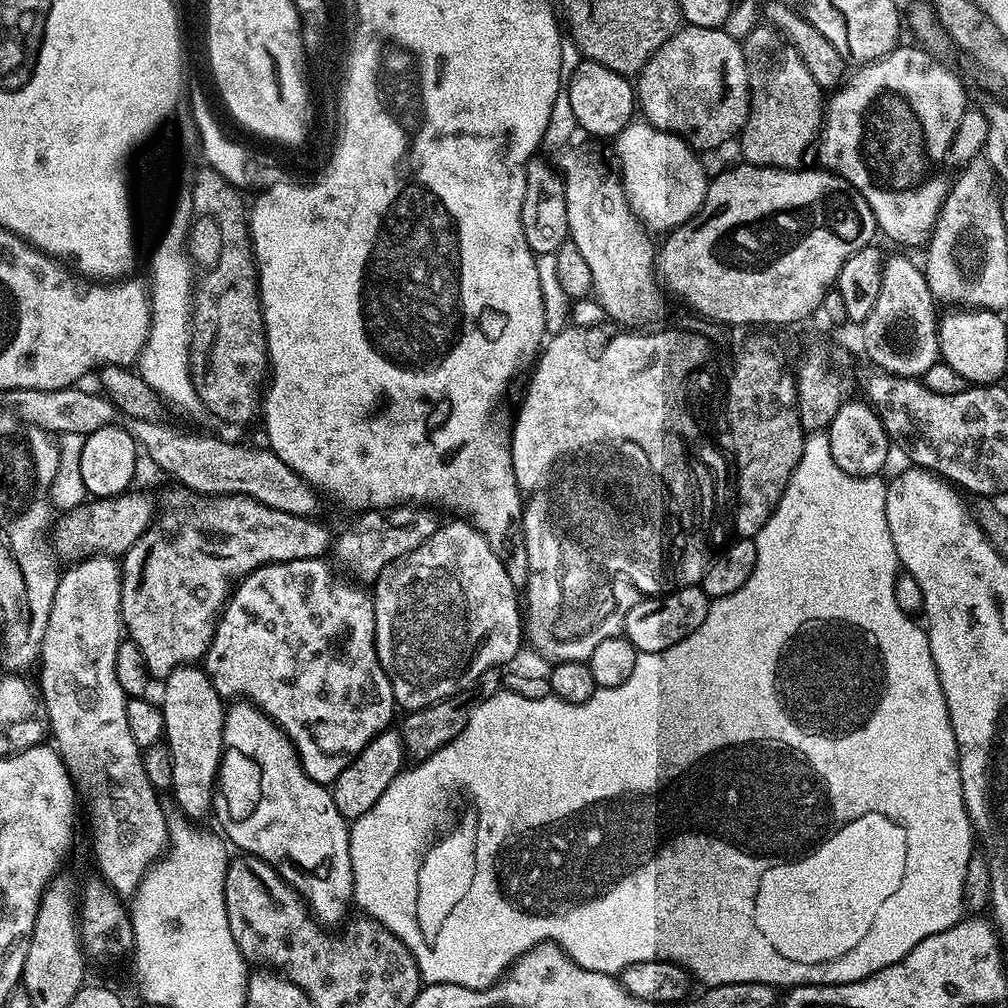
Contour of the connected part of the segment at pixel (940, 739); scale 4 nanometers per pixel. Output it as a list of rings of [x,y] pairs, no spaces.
[[[822,431],[822,432],[813,432],[813,433],[811,433],[811,435],[809,435],[809,436],[808,436],[808,437],[807,437],[807,440],[806,440],[806,443],[805,443],[805,446],[804,446],[804,453],[803,453],[803,454],[802,454],[802,458],[801,458],[801,459],[800,459],[800,461],[799,461],[799,462],[798,462],[798,466],[797,466],[797,467],[796,467],[796,469],[795,469],[795,470],[794,470],[794,474],[793,474],[793,475],[792,475],[792,477],[791,477],[791,478],[790,478],[790,482],[789,482],[789,483],[788,483],[788,485],[787,485],[787,486],[786,486],[786,490],[785,490],[785,491],[784,491],[784,493],[783,493],[783,494],[782,494],[782,498],[781,498],[781,499],[780,499],[780,501],[779,501],[779,502],[778,502],[778,506],[777,506],[777,507],[776,507],[776,509],[775,509],[775,510],[774,510],[774,514],[773,514],[773,515],[772,515],[772,517],[771,517],[771,518],[770,518],[770,522],[766,522],[766,526],[762,526],[762,530],[761,530],[761,531],[760,531],[760,532],[759,532],[759,533],[758,533],[758,535],[757,535],[757,536],[756,536],[756,537],[755,537],[755,538],[754,538],[754,539],[755,539],[755,542],[756,542],[756,549],[757,549],[757,550],[758,550],[758,562],[757,562],[757,563],[756,563],[756,565],[755,565],[755,566],[754,566],[754,574],[750,574],[750,578],[746,578],[746,586],[742,586],[742,590],[734,590],[734,594],[730,594],[730,595],[729,595],[729,596],[727,596],[727,597],[726,597],[726,598],[722,598],[722,599],[721,599],[721,600],[712,600],[712,601],[711,601],[711,603],[709,603],[709,605],[708,605],[708,613],[707,613],[707,614],[706,614],[706,622],[702,622],[702,626],[698,626],[698,630],[694,630],[694,634],[690,634],[690,635],[689,635],[689,636],[687,636],[687,637],[686,637],[686,638],[682,638],[682,642],[678,642],[678,643],[677,643],[677,644],[675,644],[675,645],[674,645],[674,646],[670,646],[670,650],[666,650],[666,651],[665,651],[665,652],[641,652],[641,653],[639,653],[639,655],[637,655],[637,658],[636,658],[636,661],[635,661],[635,662],[634,662],[634,671],[633,671],[633,672],[632,672],[632,673],[631,673],[631,674],[630,674],[630,678],[626,678],[626,682],[622,682],[622,686],[610,686],[610,687],[609,687],[609,688],[597,688],[597,689],[596,689],[596,692],[595,692],[595,693],[594,693],[594,695],[592,695],[592,696],[591,696],[591,697],[590,697],[590,698],[586,698],[586,702],[582,702],[582,703],[581,703],[581,704],[571,704],[571,703],[570,703],[570,702],[562,702],[562,701],[561,701],[561,700],[557,700],[557,699],[556,699],[556,697],[555,697],[555,696],[553,696],[553,695],[551,695],[551,694],[549,694],[549,695],[548,695],[548,696],[547,696],[547,697],[546,697],[546,698],[542,698],[542,699],[541,699],[541,700],[535,700],[535,699],[534,699],[534,698],[522,698],[522,694],[514,694],[514,693],[513,693],[513,692],[510,692],[510,691],[507,691],[507,690],[501,690],[501,691],[498,691],[498,692],[495,692],[495,693],[494,693],[494,694],[493,694],[493,696],[491,696],[491,697],[490,697],[490,698],[486,698],[486,702],[482,702],[482,706],[478,706],[478,707],[477,707],[477,708],[476,708],[476,709],[475,709],[475,710],[474,710],[474,714],[470,714],[470,722],[466,722],[466,726],[465,726],[465,727],[464,727],[464,729],[463,729],[463,730],[462,730],[462,734],[458,734],[458,738],[457,738],[457,739],[456,739],[456,740],[451,740],[451,742],[450,742],[450,743],[449,743],[449,744],[447,744],[447,745],[446,745],[446,746],[442,746],[442,747],[441,747],[441,748],[440,748],[440,749],[438,749],[438,751],[437,751],[437,752],[436,752],[436,753],[435,753],[435,754],[434,754],[434,755],[433,755],[433,756],[425,756],[425,757],[423,757],[423,759],[421,759],[421,760],[420,760],[420,761],[419,761],[419,762],[416,762],[416,763],[413,763],[413,764],[416,764],[416,765],[414,765],[414,766],[413,766],[413,768],[411,768],[411,766],[408,766],[408,767],[405,767],[405,768],[404,768],[404,769],[403,769],[403,770],[401,770],[401,772],[399,772],[399,773],[398,773],[398,775],[396,775],[396,777],[395,777],[395,778],[394,778],[394,782],[390,782],[390,786],[386,786],[386,794],[382,794],[382,798],[378,798],[378,802],[374,802],[374,806],[370,806],[370,810],[366,810],[366,814],[362,814],[362,815],[361,815],[361,816],[359,816],[359,817],[358,817],[358,819],[357,819],[357,820],[354,820],[354,821],[351,821],[351,824],[350,824],[350,831],[349,831],[349,834],[348,834],[348,841],[349,841],[349,842],[350,842],[350,862],[351,862],[351,863],[352,863],[352,899],[353,899],[353,901],[354,901],[354,904],[355,904],[355,907],[357,907],[357,906],[358,906],[358,907],[360,907],[360,908],[361,908],[361,910],[362,910],[362,911],[364,911],[364,912],[361,912],[361,913],[363,913],[363,915],[364,915],[364,916],[365,916],[365,917],[367,917],[367,919],[370,919],[370,920],[376,920],[376,921],[378,921],[378,923],[379,923],[379,924],[382,924],[382,925],[384,925],[384,927],[386,927],[386,928],[389,928],[389,930],[391,930],[391,931],[392,931],[392,933],[394,933],[394,934],[395,934],[395,935],[396,935],[396,937],[397,937],[397,938],[399,938],[399,939],[400,939],[400,941],[402,941],[402,943],[404,943],[404,945],[405,945],[405,946],[406,946],[406,947],[408,947],[408,949],[410,949],[410,950],[411,950],[411,951],[412,951],[412,957],[413,957],[413,958],[414,958],[414,962],[415,962],[415,963],[416,963],[416,965],[417,965],[417,966],[418,966],[418,970],[419,970],[419,971],[420,971],[420,979],[421,979],[421,981],[423,981],[423,983],[424,983],[424,984],[453,984],[453,985],[454,985],[454,986],[466,986],[466,987],[467,987],[467,988],[490,988],[490,987],[492,987],[492,985],[493,985],[493,984],[495,984],[495,983],[496,983],[496,981],[497,981],[497,980],[499,980],[499,979],[500,979],[500,977],[501,977],[501,976],[503,976],[503,975],[504,975],[504,973],[505,973],[505,971],[506,971],[506,970],[507,970],[507,969],[509,969],[509,968],[511,968],[511,966],[512,966],[512,964],[513,964],[513,962],[515,962],[515,960],[517,960],[517,959],[518,959],[518,958],[519,958],[519,957],[520,957],[520,956],[521,956],[521,955],[522,955],[522,954],[526,954],[526,953],[527,953],[527,952],[529,952],[529,950],[531,950],[531,948],[532,948],[532,947],[533,947],[533,946],[534,946],[534,945],[535,945],[535,944],[543,944],[543,943],[545,943],[545,942],[547,942],[547,943],[550,943],[550,944],[556,944],[556,945],[558,945],[558,947],[559,947],[559,948],[560,948],[560,949],[562,949],[562,951],[564,951],[564,952],[566,952],[566,953],[567,953],[567,954],[568,954],[568,957],[569,957],[569,958],[571,958],[571,960],[572,960],[572,961],[573,961],[573,962],[575,962],[575,963],[576,963],[576,964],[577,964],[577,965],[578,965],[578,966],[582,966],[582,967],[583,967],[583,968],[585,968],[585,969],[586,969],[586,970],[594,970],[594,971],[595,971],[595,972],[606,972],[606,973],[609,973],[609,974],[619,974],[619,972],[621,972],[621,971],[622,971],[622,969],[624,969],[624,968],[625,968],[625,967],[626,967],[626,966],[630,966],[630,965],[631,965],[631,964],[633,964],[633,963],[634,963],[634,962],[646,962],[646,961],[647,961],[647,960],[672,960],[672,961],[673,961],[673,962],[675,962],[675,963],[676,963],[676,964],[681,964],[681,966],[683,966],[683,968],[686,968],[686,969],[688,969],[688,971],[689,971],[689,972],[691,972],[691,973],[692,973],[692,975],[693,975],[693,977],[695,977],[695,979],[696,979],[696,980],[697,980],[697,981],[699,981],[699,983],[700,983],[700,980],[701,980],[701,982],[702,982],[702,983],[701,983],[701,985],[704,985],[704,986],[715,986],[715,985],[717,985],[717,984],[733,984],[733,983],[734,983],[734,982],[762,982],[762,983],[763,983],[763,984],[770,984],[770,985],[773,985],[773,986],[781,986],[781,985],[780,985],[780,984],[785,984],[785,986],[791,986],[791,985],[794,985],[794,984],[849,984],[849,983],[850,983],[850,982],[858,982],[858,981],[859,981],[859,980],[865,980],[865,978],[867,978],[867,976],[869,976],[869,975],[870,975],[870,974],[874,974],[874,973],[875,973],[875,972],[877,972],[877,971],[878,971],[878,970],[882,970],[882,969],[883,969],[883,968],[885,968],[885,967],[886,967],[886,966],[894,966],[894,962],[898,962],[898,961],[899,961],[899,960],[901,960],[901,959],[902,959],[902,958],[906,958],[906,954],[910,954],[910,950],[914,950],[914,946],[918,946],[918,942],[922,942],[922,941],[923,941],[923,940],[925,940],[925,939],[926,939],[926,938],[930,938],[930,934],[942,934],[942,930],[950,930],[950,926],[954,926],[954,925],[955,925],[955,924],[957,924],[957,923],[958,923],[958,921],[959,921],[959,920],[961,920],[961,919],[962,919],[962,915],[963,915],[963,914],[964,914],[964,913],[965,913],[965,910],[966,910],[966,909],[965,909],[965,906],[964,906],[964,883],[965,883],[965,882],[966,882],[966,870],[967,870],[967,869],[968,869],[968,867],[969,867],[969,866],[970,866],[970,862],[971,862],[971,861],[972,861],[972,857],[973,857],[973,855],[974,855],[974,849],[972,849],[972,844],[973,844],[973,848],[974,848],[974,833],[973,833],[973,831],[972,831],[972,823],[971,823],[971,822],[970,822],[970,818],[969,818],[969,817],[968,817],[968,811],[967,811],[967,810],[966,810],[966,802],[965,802],[965,801],[964,801],[964,795],[963,795],[963,794],[962,794],[962,774],[961,774],[961,773],[960,773],[960,763],[959,763],[959,762],[958,762],[958,746],[957,746],[957,745],[956,745],[956,739],[955,739],[955,738],[954,738],[954,730],[953,730],[953,729],[952,729],[952,727],[951,727],[951,726],[950,726],[950,714],[949,714],[949,713],[948,713],[948,711],[947,711],[947,710],[946,710],[946,698],[945,698],[945,697],[944,697],[944,695],[943,695],[943,694],[942,694],[942,682],[938,682],[938,670],[937,670],[937,669],[936,669],[936,667],[935,667],[935,666],[934,666],[934,662],[933,662],[933,661],[932,661],[932,655],[931,655],[931,654],[930,654],[930,642],[929,642],[929,641],[928,641],[928,633],[927,633],[927,631],[925,631],[925,629],[924,629],[924,628],[923,628],[923,627],[921,627],[921,625],[920,625],[920,628],[919,628],[919,626],[918,626],[918,625],[916,625],[916,624],[915,624],[915,623],[917,623],[917,621],[916,621],[916,620],[915,620],[915,619],[913,619],[913,617],[911,617],[911,616],[908,616],[908,615],[906,615],[906,614],[905,614],[905,613],[903,613],[903,612],[902,612],[902,609],[901,609],[901,607],[899,607],[899,606],[898,606],[898,601],[897,601],[897,599],[896,599],[896,597],[895,597],[895,586],[896,586],[896,582],[897,582],[897,579],[898,579],[898,573],[899,573],[899,572],[900,572],[900,571],[901,571],[901,566],[900,566],[900,562],[899,562],[899,561],[897,561],[897,562],[896,562],[896,563],[895,563],[895,564],[864,564],[864,536],[884,536],[884,532],[890,532],[890,522],[886,522],[886,521],[885,521],[885,520],[883,520],[883,519],[881,519],[881,518],[883,518],[883,517],[884,517],[884,515],[885,515],[885,514],[886,514],[886,494],[887,494],[887,493],[888,493],[888,484],[887,484],[887,483],[885,483],[885,481],[883,481],[883,482],[882,482],[882,481],[883,481],[883,479],[881,479],[881,477],[880,477],[880,476],[851,476],[851,475],[850,475],[850,474],[846,474],[846,470],[842,470],[842,466],[838,466],[838,462],[834,462],[834,454],[830,454],[830,446],[829,446],[829,445],[828,445],[828,433],[827,433],[827,431]]]

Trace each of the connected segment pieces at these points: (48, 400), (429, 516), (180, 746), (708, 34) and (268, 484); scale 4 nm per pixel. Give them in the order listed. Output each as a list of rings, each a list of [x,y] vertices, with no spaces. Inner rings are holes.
[[[73,386],[70,388],[59,388],[58,390],[30,390],[29,388],[13,388],[3,393],[4,400],[9,409],[15,412],[20,419],[28,424],[33,424],[35,428],[42,428],[47,432],[64,436],[66,434],[78,434],[89,436],[94,434],[94,430],[102,430],[102,426],[113,423],[117,419],[118,411],[106,397],[99,391],[87,392],[84,386]]]
[[[398,504],[395,508],[383,510],[364,510],[359,513],[353,528],[348,528],[344,533],[335,537],[330,549],[331,555],[336,555],[335,563],[345,568],[343,571],[349,577],[360,582],[374,582],[384,573],[388,564],[395,564],[403,560],[430,534],[434,534],[438,527],[435,511],[424,506],[413,506],[411,504]],[[357,576],[357,577],[356,577]],[[368,580],[368,581],[364,581]]]
[[[200,666],[176,668],[163,677],[164,697],[158,700],[164,719],[163,739],[172,763],[170,795],[176,799],[181,813],[200,822],[214,808],[214,793],[218,788],[220,759],[224,753],[224,714],[226,704],[214,690],[212,680]]]
[[[688,24],[682,26],[653,56],[635,77],[634,91],[638,112],[647,123],[658,130],[681,136],[693,149],[720,148],[728,139],[739,137],[746,118],[748,103],[751,102],[748,89],[748,67],[739,39],[735,40],[723,27],[703,28]]]
[[[159,419],[133,420],[130,431],[143,455],[145,452],[166,475],[173,476],[177,485],[189,492],[199,492],[201,496],[248,496],[274,510],[286,510],[286,514],[317,515],[321,493],[267,447],[247,448],[216,436],[179,432],[170,424],[160,423]]]

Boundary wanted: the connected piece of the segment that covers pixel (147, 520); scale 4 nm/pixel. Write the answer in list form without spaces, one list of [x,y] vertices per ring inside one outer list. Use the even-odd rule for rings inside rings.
[[[129,491],[122,496],[92,498],[57,515],[50,529],[50,543],[57,557],[64,562],[75,562],[97,554],[123,557],[143,532],[152,527],[158,512],[157,501],[155,504],[146,493],[136,491]]]

